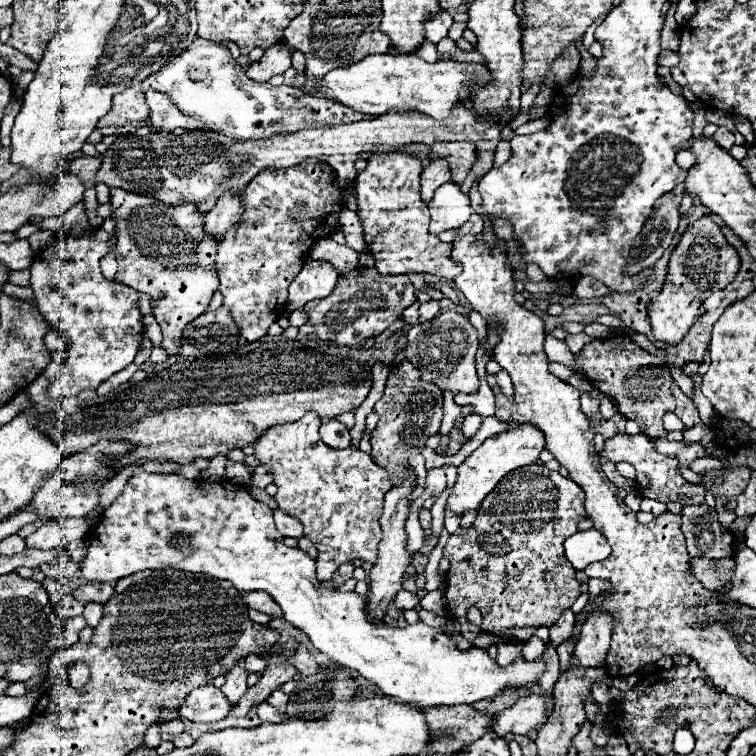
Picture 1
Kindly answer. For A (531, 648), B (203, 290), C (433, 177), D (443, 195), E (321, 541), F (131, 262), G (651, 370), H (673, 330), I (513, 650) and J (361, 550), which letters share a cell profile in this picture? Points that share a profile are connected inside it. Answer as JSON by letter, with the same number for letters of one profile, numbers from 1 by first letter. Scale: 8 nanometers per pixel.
{"A":1,"B":2,"C":3,"D":4,"E":5,"F":2,"G":6,"H":7,"I":8,"J":5}

